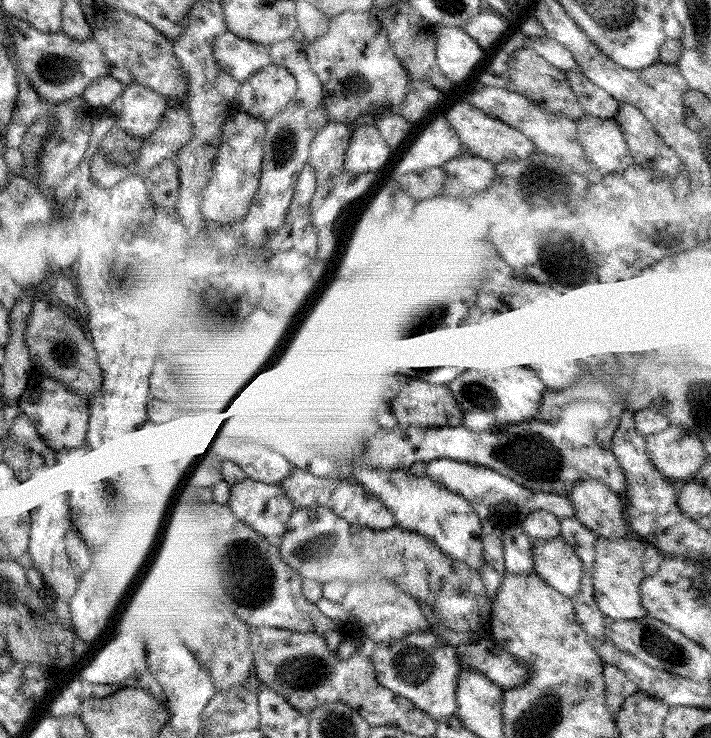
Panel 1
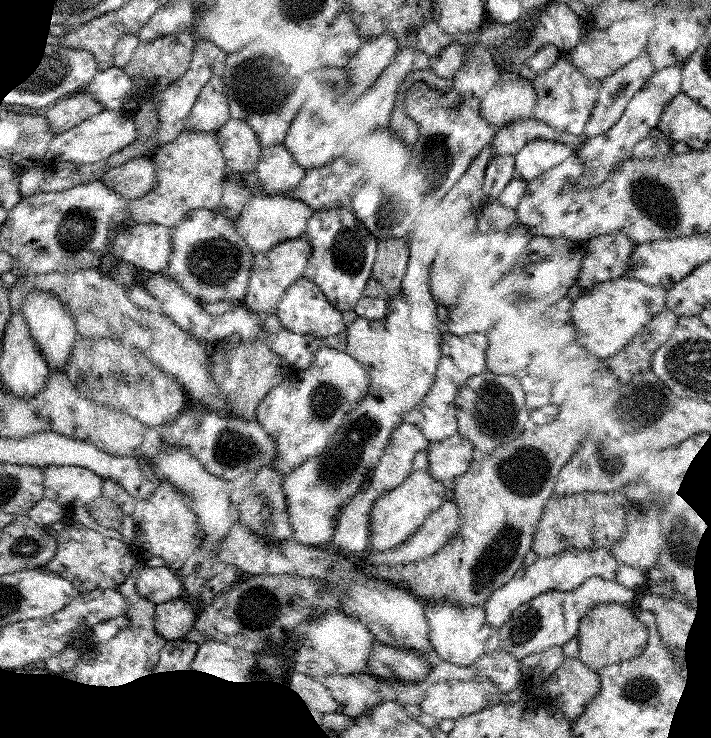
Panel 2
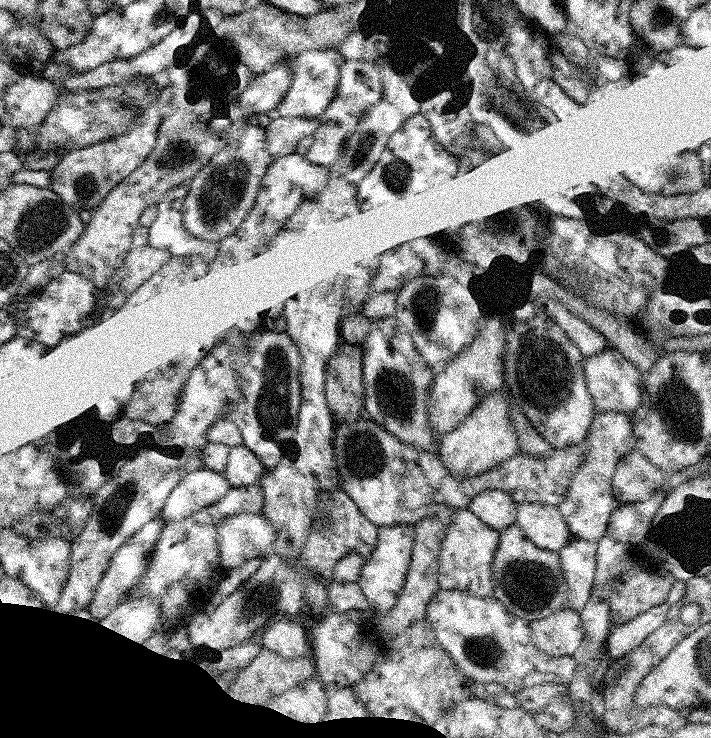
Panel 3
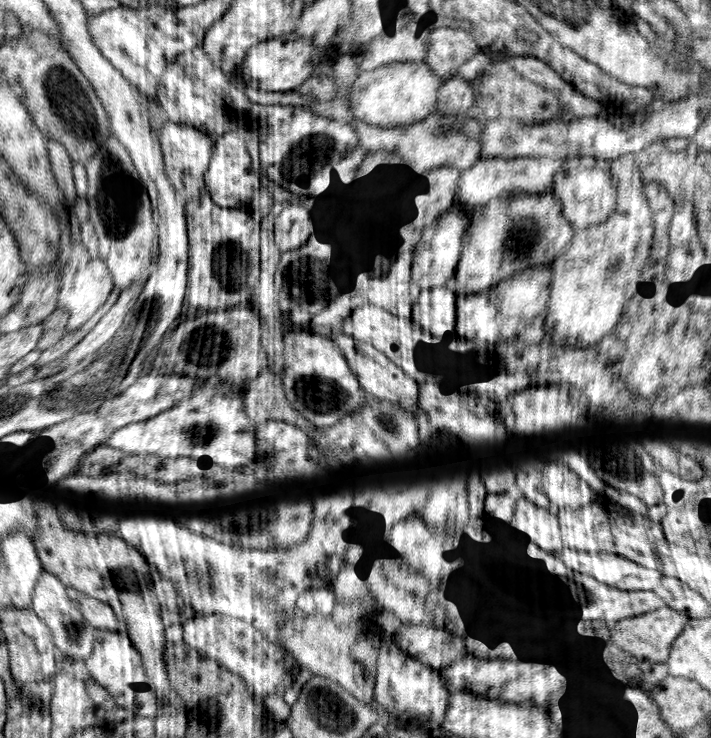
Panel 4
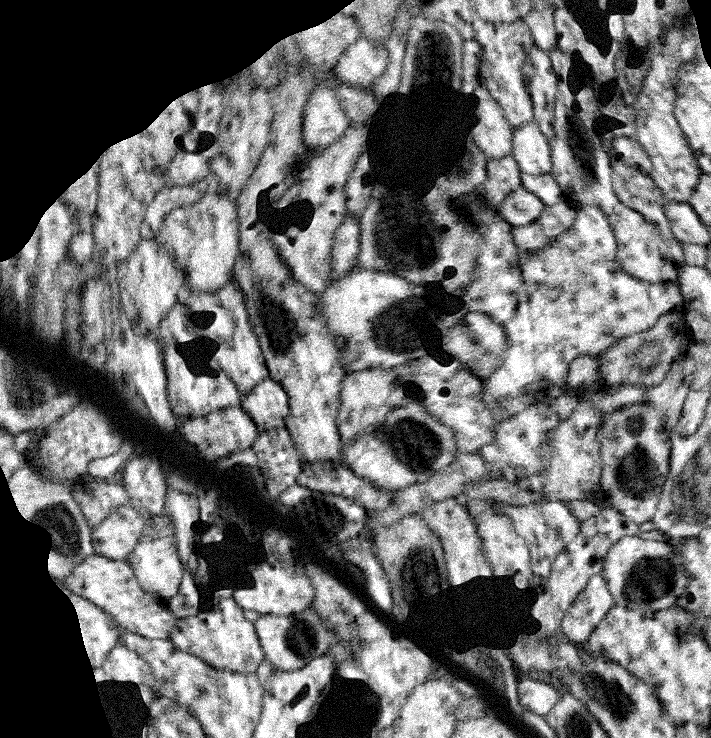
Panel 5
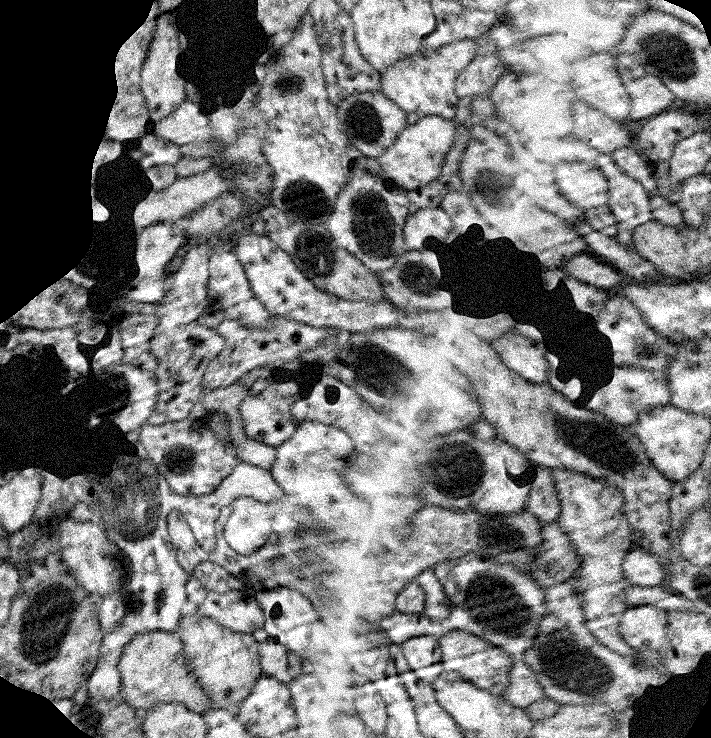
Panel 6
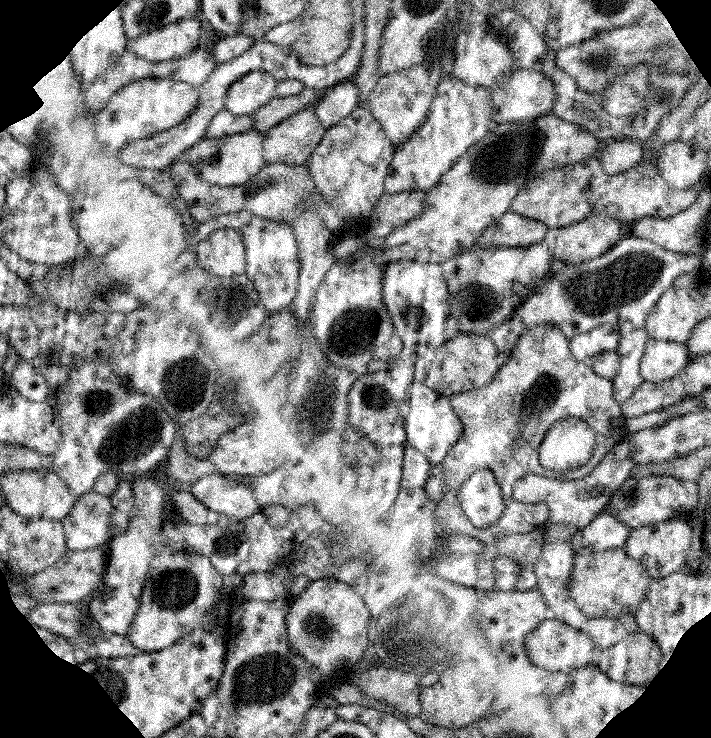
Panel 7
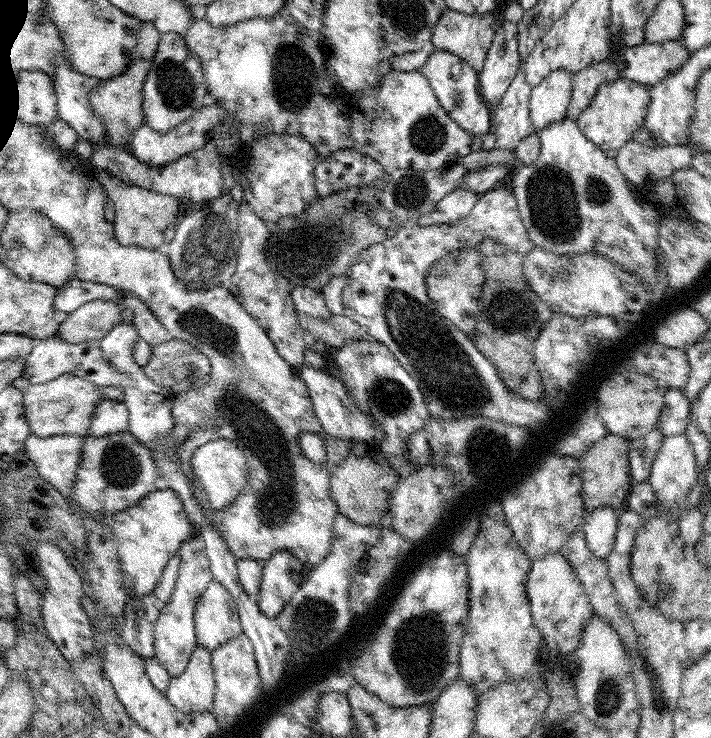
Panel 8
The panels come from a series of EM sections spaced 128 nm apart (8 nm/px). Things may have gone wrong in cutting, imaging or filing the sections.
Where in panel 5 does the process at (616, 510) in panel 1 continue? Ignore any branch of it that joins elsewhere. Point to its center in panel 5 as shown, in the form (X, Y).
(491, 129)

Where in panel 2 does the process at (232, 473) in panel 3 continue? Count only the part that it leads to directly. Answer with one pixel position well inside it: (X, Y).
(499, 172)

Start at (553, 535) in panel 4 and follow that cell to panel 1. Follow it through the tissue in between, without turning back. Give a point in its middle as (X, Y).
(556, 565)

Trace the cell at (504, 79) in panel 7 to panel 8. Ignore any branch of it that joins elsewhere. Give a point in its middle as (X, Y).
(452, 715)

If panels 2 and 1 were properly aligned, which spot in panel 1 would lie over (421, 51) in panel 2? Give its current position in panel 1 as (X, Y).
(633, 416)

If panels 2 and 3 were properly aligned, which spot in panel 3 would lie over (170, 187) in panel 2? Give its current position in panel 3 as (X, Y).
(606, 465)

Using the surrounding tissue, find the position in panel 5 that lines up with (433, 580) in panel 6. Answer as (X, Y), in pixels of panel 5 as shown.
(496, 214)

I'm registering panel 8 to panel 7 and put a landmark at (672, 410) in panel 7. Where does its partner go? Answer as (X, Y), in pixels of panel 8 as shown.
(172, 575)

